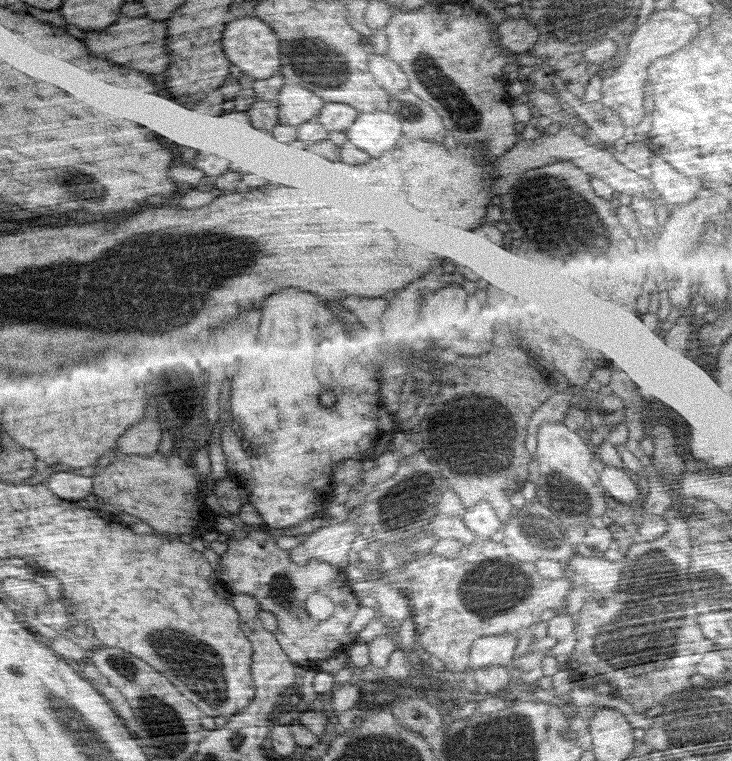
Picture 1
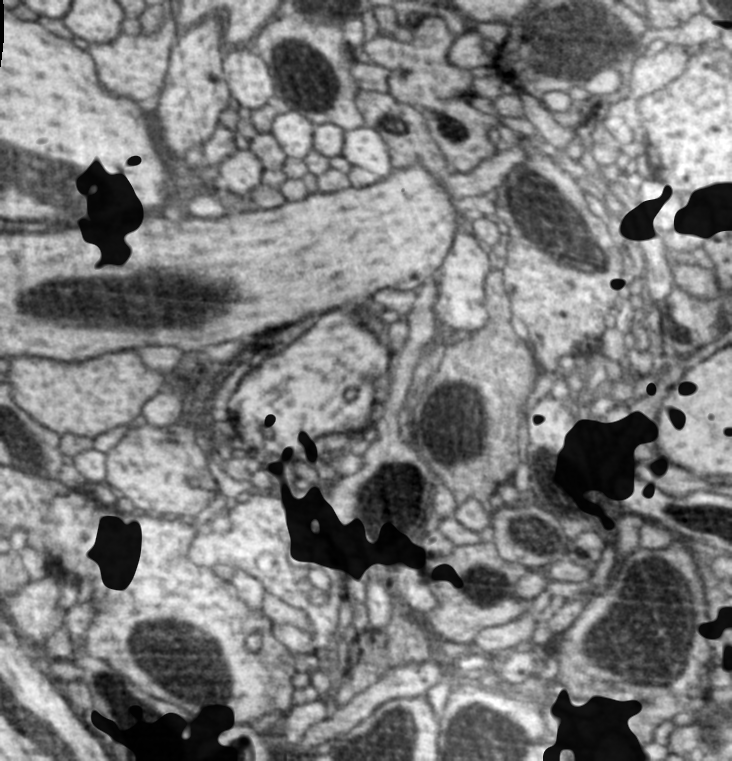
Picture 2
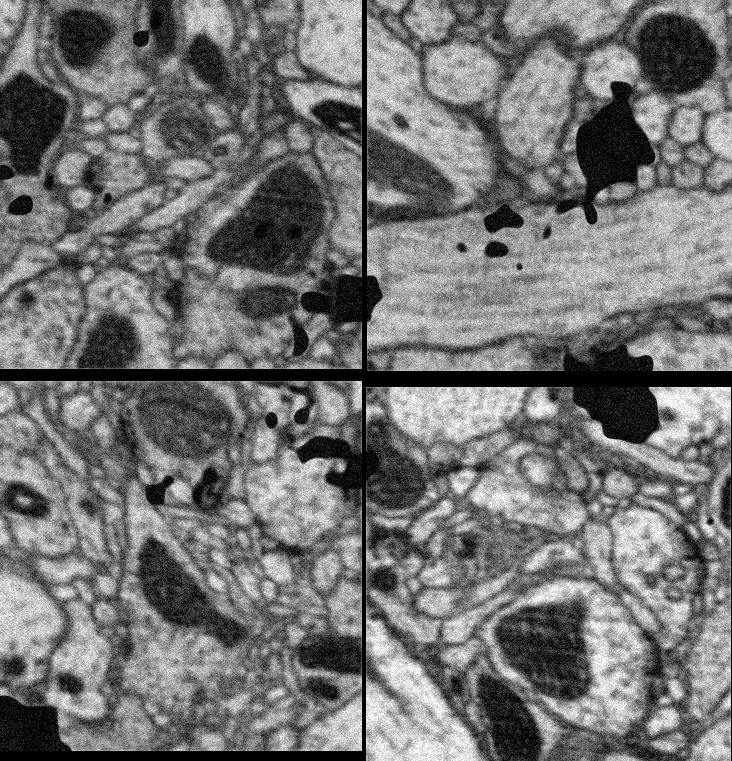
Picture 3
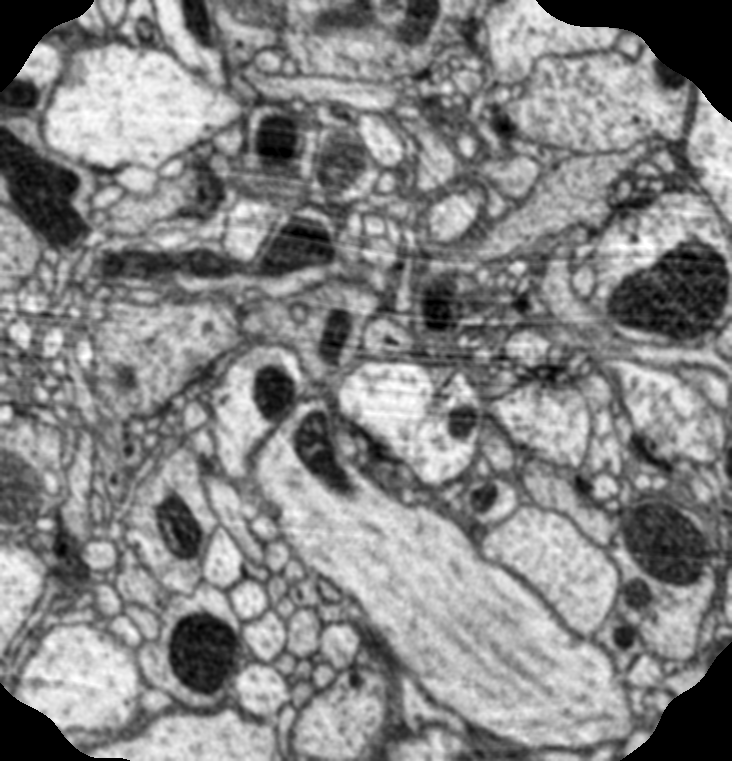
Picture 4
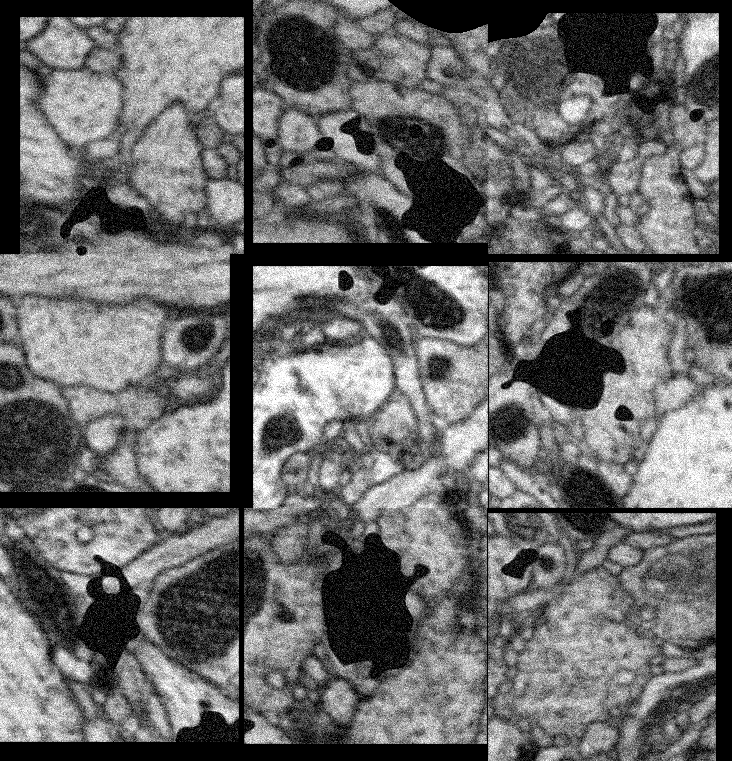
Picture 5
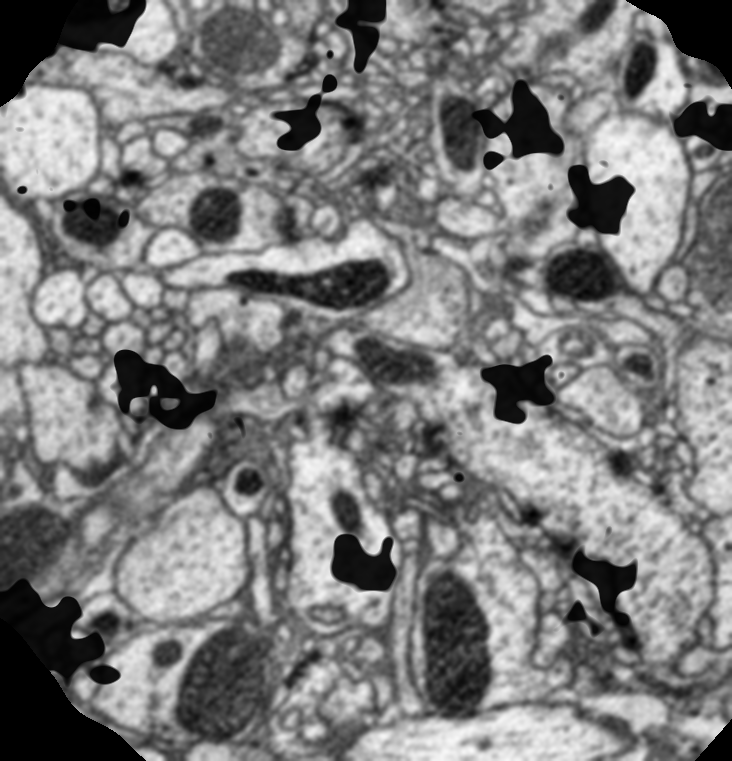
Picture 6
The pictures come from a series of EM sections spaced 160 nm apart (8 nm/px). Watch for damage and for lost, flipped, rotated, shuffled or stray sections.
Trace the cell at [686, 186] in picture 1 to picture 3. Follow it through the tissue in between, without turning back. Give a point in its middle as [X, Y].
[276, 565]

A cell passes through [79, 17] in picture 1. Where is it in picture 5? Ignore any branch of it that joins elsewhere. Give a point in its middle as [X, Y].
[63, 46]

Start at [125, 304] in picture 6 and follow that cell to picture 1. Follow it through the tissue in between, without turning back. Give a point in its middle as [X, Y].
[299, 105]

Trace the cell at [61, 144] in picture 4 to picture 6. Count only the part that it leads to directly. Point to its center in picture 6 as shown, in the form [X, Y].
[638, 175]

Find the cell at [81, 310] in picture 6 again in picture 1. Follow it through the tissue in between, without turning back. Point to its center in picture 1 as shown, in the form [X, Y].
[249, 42]

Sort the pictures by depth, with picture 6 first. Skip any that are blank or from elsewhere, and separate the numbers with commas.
6, 5, 4, 3, 2, 1

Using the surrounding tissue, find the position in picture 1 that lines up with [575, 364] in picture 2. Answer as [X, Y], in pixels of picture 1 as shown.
[579, 376]

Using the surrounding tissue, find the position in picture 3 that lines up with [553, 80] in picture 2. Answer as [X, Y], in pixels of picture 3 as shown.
[173, 451]

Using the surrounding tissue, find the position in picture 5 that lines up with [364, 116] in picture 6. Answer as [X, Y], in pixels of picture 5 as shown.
[551, 213]

